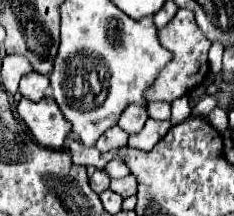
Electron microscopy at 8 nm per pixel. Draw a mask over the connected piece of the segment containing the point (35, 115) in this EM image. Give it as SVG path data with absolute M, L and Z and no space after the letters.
M22 97L16 111L42 147L62 149L62 143L70 133L70 123L64 119L58 103L52 97L44 97L38 103Z

